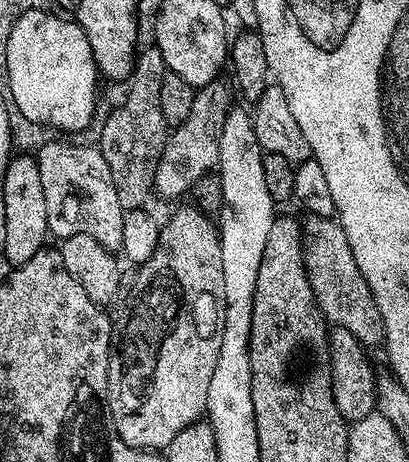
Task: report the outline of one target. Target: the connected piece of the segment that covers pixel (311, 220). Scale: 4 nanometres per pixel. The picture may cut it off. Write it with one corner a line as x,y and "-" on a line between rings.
312,213
302,221
304,266
314,299
329,326
346,327
346,331
350,331
350,335
354,335
354,339
358,339
362,346
383,346
384,324
378,303
374,303
374,295
366,279
362,279
362,271
358,271
358,263
354,263
354,251
350,251
350,239
346,239
346,231
342,231
339,220
329,217

